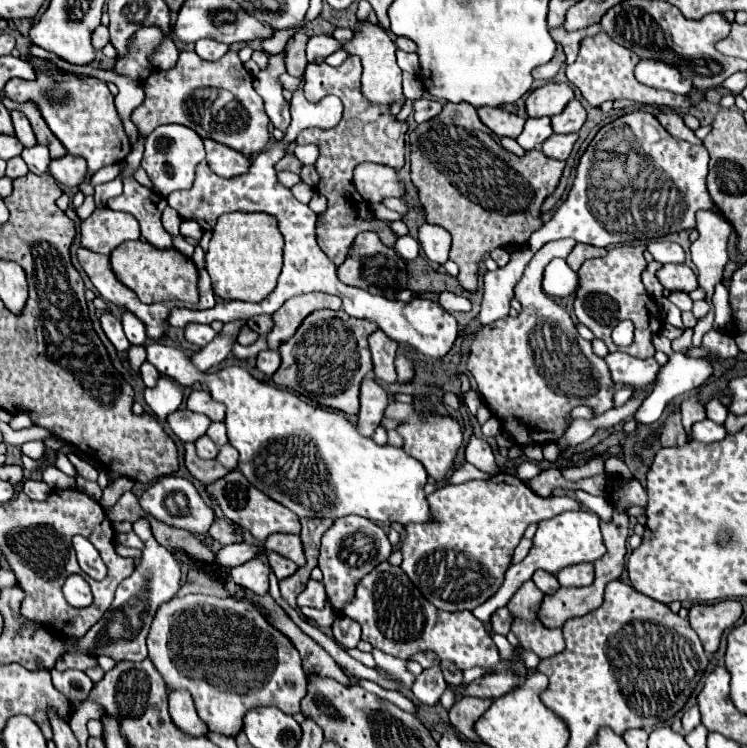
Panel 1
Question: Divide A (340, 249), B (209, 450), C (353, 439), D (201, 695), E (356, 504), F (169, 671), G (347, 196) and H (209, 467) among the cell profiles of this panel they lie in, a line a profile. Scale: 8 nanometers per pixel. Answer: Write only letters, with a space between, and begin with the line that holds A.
A G
B
C E
D F
H

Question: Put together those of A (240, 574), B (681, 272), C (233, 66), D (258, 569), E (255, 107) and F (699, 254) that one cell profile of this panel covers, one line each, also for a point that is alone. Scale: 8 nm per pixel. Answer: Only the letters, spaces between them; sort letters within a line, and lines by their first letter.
A D
B
C E
F

